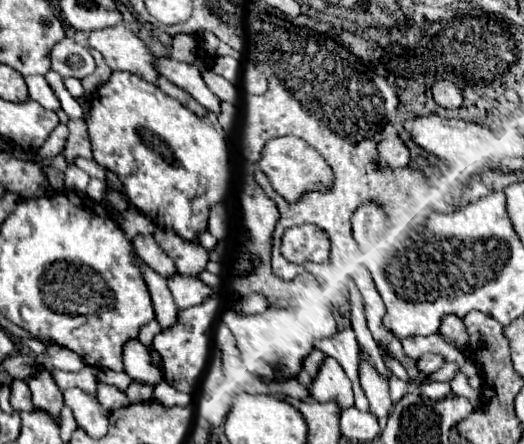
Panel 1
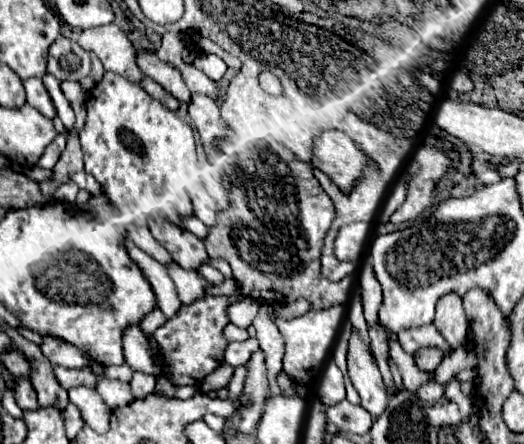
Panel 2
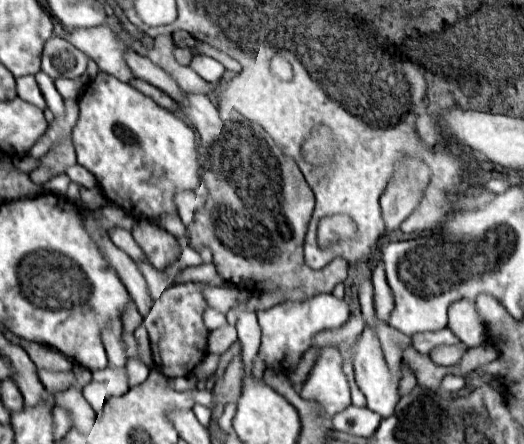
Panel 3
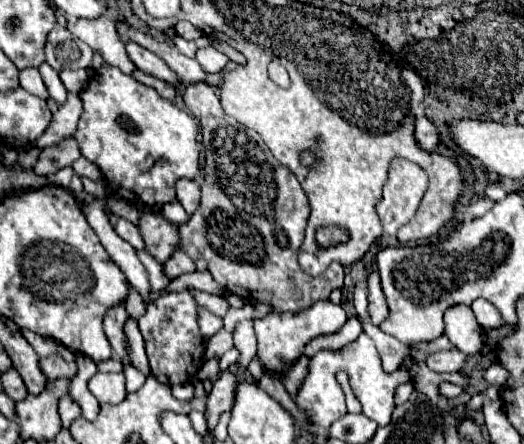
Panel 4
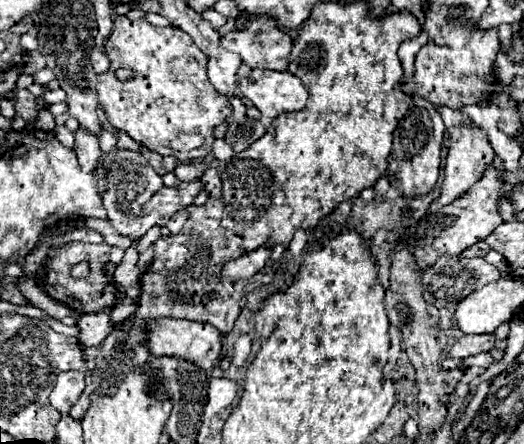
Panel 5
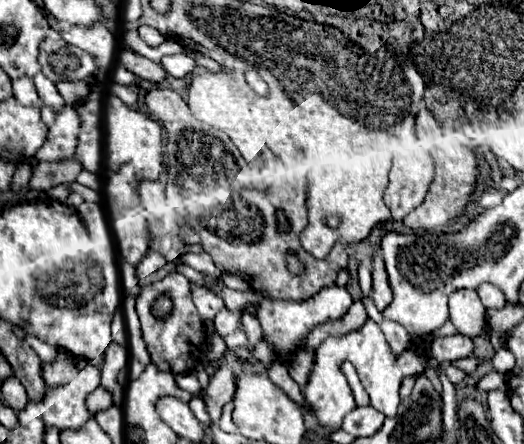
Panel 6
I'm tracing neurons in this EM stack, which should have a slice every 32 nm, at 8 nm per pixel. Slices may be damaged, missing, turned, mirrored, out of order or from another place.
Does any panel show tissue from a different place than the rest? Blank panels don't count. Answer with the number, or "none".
5

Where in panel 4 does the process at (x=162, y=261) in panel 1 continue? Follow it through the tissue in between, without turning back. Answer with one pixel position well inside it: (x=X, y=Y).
(x=127, y=231)

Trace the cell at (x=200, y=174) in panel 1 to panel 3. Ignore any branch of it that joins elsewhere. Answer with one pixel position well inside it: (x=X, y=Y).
(x=142, y=156)

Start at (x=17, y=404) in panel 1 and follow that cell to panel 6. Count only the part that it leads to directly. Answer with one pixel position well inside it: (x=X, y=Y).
(x=13, y=392)

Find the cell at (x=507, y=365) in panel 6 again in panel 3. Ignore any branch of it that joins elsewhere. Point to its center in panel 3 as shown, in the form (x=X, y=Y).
(x=497, y=369)

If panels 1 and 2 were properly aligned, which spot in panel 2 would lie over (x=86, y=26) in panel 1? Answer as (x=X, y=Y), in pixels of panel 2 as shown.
(x=82, y=25)

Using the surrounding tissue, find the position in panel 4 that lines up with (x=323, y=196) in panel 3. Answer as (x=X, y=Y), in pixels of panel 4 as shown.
(x=319, y=204)

